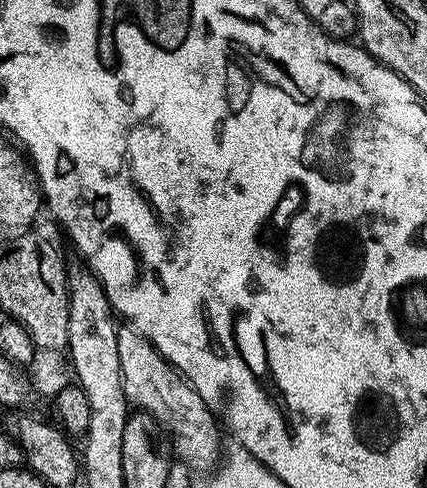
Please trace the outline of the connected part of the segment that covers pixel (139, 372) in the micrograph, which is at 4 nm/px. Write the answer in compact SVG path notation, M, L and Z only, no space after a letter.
M119 328L116 351L120 351L120 379L127 402L135 410L154 418L168 441L170 436L175 449L173 452L178 452L184 460L191 461L194 465L206 465L214 456L217 458L223 430L218 418L204 403L204 399L200 399L189 381L158 354L147 337L137 333L135 329Z

